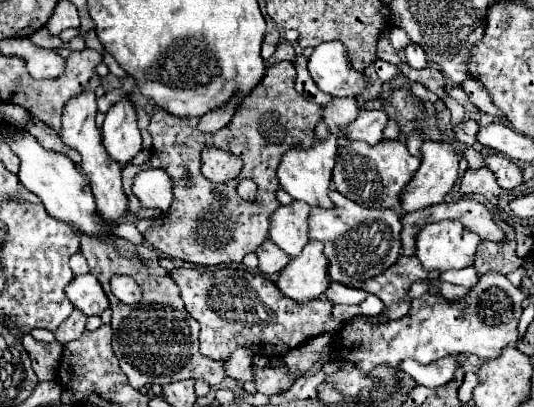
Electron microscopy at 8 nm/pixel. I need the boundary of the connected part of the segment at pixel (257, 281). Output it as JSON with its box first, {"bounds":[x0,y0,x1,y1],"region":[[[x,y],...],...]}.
{"bounds":[169,268,337,360],"region":[[[175,268],[169,276],[181,288],[187,312],[201,326],[201,354],[213,360],[227,360],[241,346],[261,356],[285,354],[325,330],[337,330],[327,300],[319,298],[317,302],[297,306],[297,302],[277,290],[273,280],[261,274],[233,268]]]}

